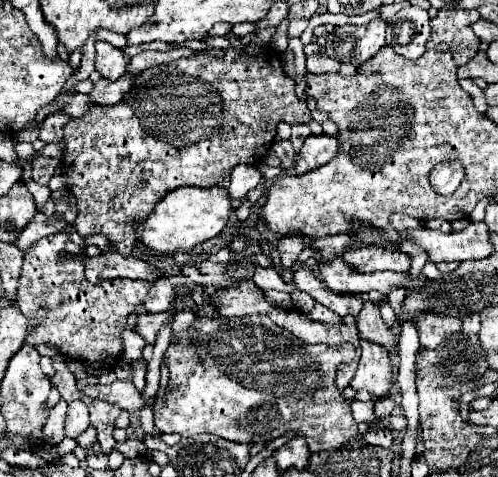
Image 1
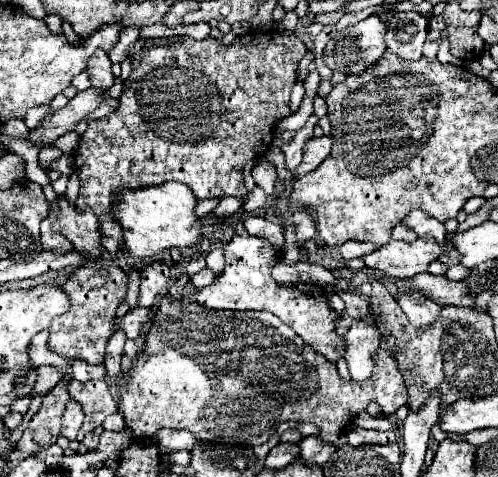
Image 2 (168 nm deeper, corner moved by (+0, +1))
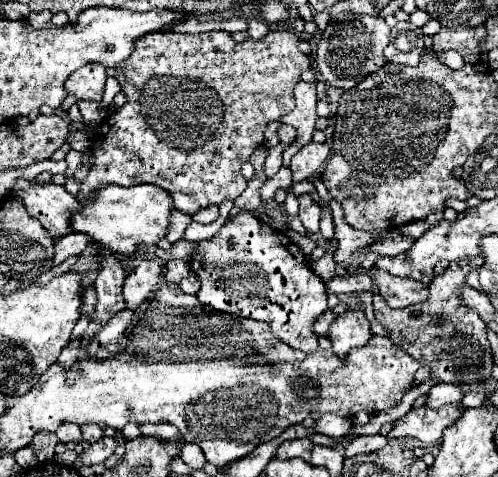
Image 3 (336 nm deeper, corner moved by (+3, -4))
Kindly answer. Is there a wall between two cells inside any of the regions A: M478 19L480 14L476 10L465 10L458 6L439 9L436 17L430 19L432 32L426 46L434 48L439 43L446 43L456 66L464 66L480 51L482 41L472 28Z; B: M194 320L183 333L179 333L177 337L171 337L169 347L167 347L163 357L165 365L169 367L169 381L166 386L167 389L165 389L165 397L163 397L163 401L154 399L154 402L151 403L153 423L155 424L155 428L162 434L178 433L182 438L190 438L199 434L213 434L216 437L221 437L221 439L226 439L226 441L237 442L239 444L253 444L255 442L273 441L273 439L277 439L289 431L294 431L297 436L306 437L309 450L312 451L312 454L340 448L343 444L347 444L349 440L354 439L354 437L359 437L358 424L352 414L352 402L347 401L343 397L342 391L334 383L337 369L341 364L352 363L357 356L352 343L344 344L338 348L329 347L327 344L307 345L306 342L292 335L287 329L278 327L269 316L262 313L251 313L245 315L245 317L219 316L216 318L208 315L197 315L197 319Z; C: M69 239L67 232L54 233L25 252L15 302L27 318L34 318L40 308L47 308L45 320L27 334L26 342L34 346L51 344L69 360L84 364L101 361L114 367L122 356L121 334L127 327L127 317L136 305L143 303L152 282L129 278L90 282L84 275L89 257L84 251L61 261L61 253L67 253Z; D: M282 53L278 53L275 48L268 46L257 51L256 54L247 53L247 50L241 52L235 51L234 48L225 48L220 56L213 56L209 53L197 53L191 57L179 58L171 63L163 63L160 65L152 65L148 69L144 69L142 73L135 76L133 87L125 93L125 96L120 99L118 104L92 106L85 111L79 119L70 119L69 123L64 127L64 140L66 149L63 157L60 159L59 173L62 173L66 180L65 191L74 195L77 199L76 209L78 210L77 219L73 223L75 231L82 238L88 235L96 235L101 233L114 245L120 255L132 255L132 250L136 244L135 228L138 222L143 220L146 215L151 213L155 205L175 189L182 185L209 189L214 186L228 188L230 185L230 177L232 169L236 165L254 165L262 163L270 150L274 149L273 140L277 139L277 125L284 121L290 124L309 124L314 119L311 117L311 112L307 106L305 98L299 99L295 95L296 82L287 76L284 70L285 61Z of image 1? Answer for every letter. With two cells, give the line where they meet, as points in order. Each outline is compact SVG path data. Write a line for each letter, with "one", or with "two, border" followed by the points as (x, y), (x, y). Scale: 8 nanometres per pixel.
A: one
B: one
C: one
D: one

